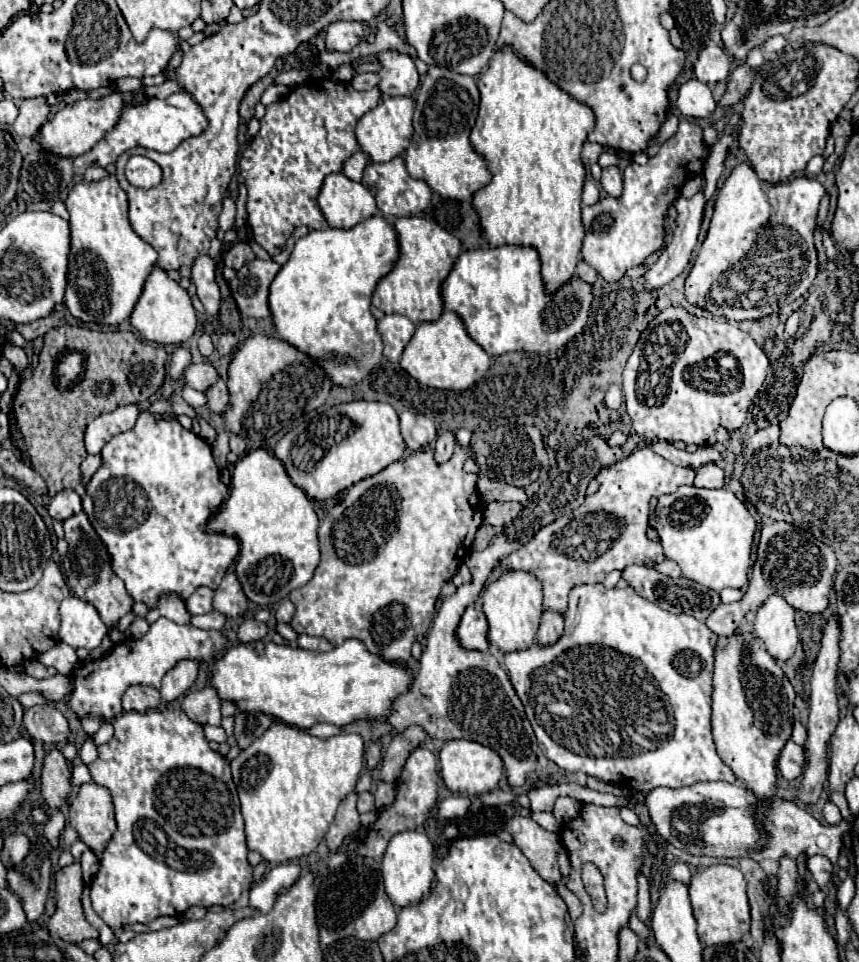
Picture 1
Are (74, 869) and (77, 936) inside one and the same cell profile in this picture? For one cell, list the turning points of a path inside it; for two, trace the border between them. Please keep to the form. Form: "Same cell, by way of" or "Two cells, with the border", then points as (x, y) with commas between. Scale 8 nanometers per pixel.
Same cell, by way of (66, 903)

